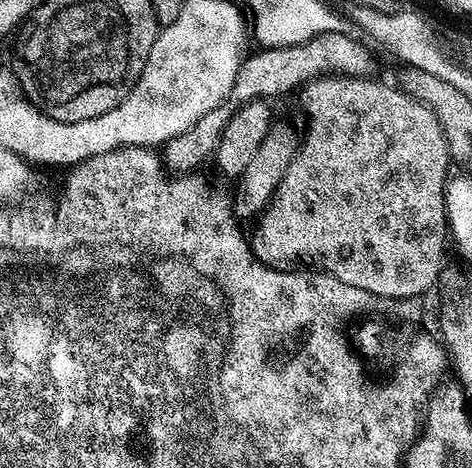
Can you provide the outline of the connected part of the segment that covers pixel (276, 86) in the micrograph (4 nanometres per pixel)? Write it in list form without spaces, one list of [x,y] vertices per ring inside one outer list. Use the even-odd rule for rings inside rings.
[[[321,34],[303,44],[294,44],[288,48],[264,48],[253,56],[248,55],[237,70],[237,78],[233,82],[233,90],[229,90],[226,100],[222,100],[209,114],[201,114],[189,130],[177,134],[161,148],[161,160],[166,171],[171,174],[191,174],[203,163],[210,161],[215,155],[215,147],[219,145],[221,134],[235,110],[254,100],[283,96],[286,92],[294,93],[303,87],[308,80],[320,79],[324,74],[338,74],[348,78],[358,77],[371,64],[371,56],[360,41],[343,34]]]

